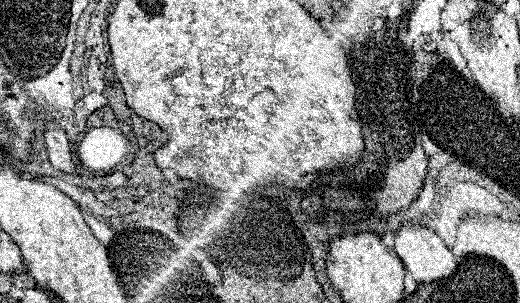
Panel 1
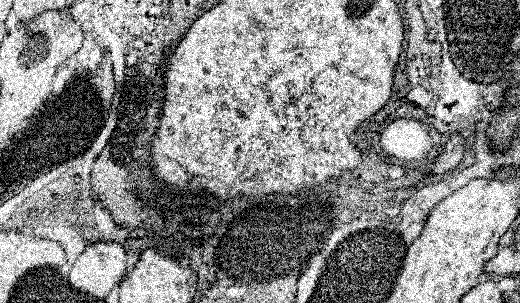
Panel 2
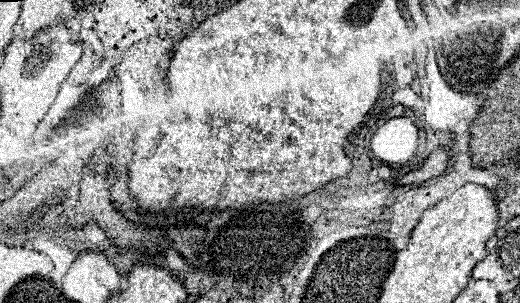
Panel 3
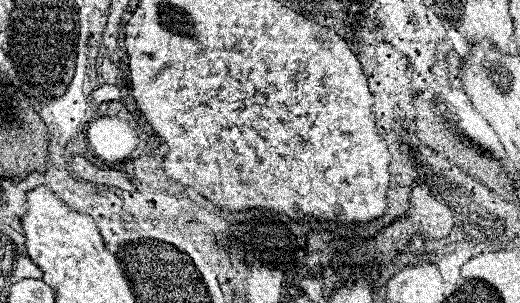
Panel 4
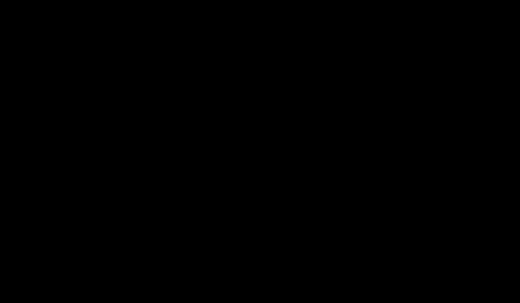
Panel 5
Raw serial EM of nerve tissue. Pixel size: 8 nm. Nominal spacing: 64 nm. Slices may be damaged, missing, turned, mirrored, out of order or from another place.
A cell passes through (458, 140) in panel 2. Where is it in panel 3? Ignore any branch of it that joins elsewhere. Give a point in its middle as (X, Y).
(437, 162)

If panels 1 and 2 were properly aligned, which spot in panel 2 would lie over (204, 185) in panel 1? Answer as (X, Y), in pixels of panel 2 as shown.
(312, 180)

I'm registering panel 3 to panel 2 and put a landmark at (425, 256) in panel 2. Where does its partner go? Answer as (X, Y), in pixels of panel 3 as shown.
(416, 258)

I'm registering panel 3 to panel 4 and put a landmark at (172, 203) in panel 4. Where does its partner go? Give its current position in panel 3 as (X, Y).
(338, 205)

